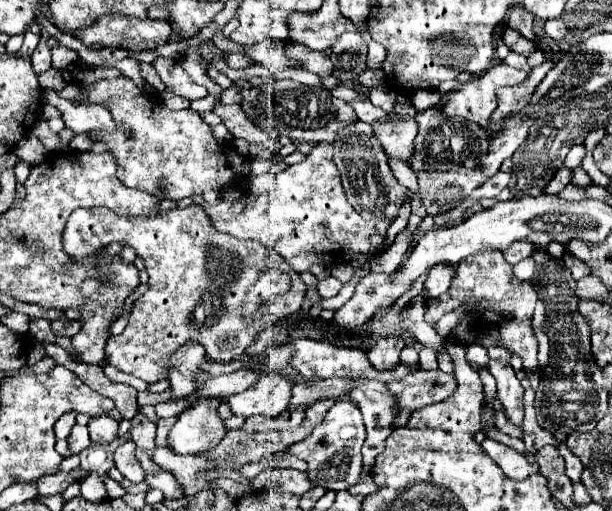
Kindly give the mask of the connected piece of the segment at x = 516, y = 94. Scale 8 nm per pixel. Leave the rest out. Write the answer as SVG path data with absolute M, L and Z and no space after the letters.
M545 60L541 66L533 68L529 72L529 78L523 84L517 86L507 86L507 88L499 88L497 92L497 110L491 116L491 122L495 122L495 128L501 126L501 118L509 116L511 112L519 112L527 106L527 102L531 100L533 90L537 88L537 84L545 78L545 74L557 64L557 60Z

